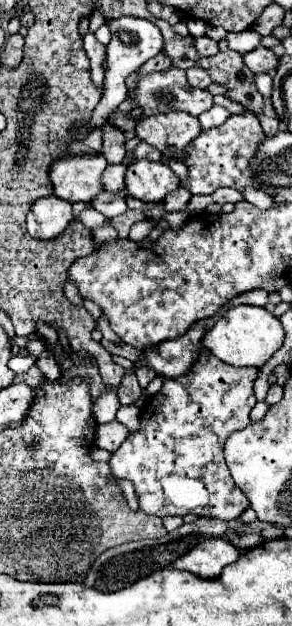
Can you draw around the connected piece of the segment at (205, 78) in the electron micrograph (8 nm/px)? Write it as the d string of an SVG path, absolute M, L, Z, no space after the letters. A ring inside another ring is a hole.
M198 66L188 68L186 74L188 74L188 84L192 88L208 88L212 84L212 80L210 80L210 76L208 76L208 72L204 68L198 68Z

